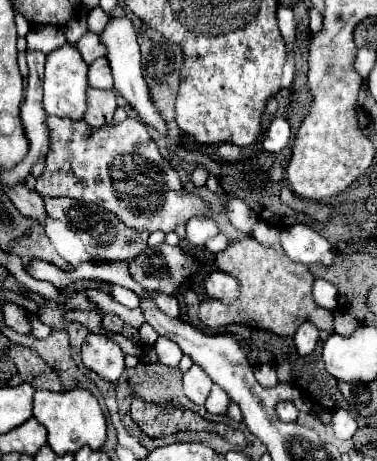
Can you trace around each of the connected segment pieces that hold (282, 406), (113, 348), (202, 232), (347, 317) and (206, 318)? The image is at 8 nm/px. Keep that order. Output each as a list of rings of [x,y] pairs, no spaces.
[[[279,402],[277,404],[277,408],[275,408],[275,412],[277,412],[277,418],[281,420],[281,422],[295,422],[295,418],[297,418],[297,408],[291,404],[291,402]]]
[[[89,334],[81,346],[83,364],[107,382],[117,382],[117,378],[121,376],[125,368],[123,356],[125,354],[115,342],[97,334]]]
[[[191,218],[187,222],[185,230],[187,230],[187,242],[191,246],[199,246],[199,248],[203,248],[209,238],[219,234],[217,224],[213,220],[205,220],[205,218]]]
[[[337,312],[335,316],[335,332],[339,334],[351,334],[359,326],[359,320],[347,312]]]
[[[255,238],[231,242],[225,252],[217,254],[219,270],[231,274],[241,284],[241,296],[233,304],[221,304],[217,300],[205,300],[199,308],[199,318],[209,328],[221,328],[229,324],[243,324],[249,328],[271,330],[279,336],[293,336],[303,320],[311,320],[323,330],[333,328],[329,314],[313,302],[311,284],[313,276],[305,264],[291,262],[287,256],[277,258],[273,250],[265,250]]]

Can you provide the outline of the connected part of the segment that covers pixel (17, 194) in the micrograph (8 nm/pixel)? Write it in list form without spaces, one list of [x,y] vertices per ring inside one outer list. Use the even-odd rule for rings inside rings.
[[[17,186],[13,190],[7,192],[7,196],[11,198],[11,202],[15,204],[15,208],[31,220],[37,220],[41,226],[45,226],[47,222],[47,212],[43,208],[43,198],[37,192],[31,192],[27,186]]]

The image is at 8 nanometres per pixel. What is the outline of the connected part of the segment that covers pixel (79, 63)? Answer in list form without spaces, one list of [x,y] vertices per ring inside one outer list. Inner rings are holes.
[[[65,44],[51,54],[47,54],[47,64],[45,64],[45,82],[43,82],[43,108],[47,114],[61,116],[61,118],[71,118],[71,120],[81,120],[85,116],[87,108],[87,72],[89,66],[81,58],[79,50],[71,44]]]

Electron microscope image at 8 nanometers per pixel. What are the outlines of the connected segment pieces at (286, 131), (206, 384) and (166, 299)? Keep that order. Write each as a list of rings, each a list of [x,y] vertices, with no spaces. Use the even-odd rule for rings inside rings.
[[[275,118],[263,138],[263,148],[267,152],[281,152],[291,138],[291,126],[285,118]]]
[[[193,364],[185,374],[183,374],[183,388],[185,396],[193,400],[195,404],[205,404],[209,392],[211,392],[211,378],[205,374],[205,370],[197,364]]]
[[[153,292],[153,296],[151,296],[151,298],[153,298],[153,300],[155,300],[155,304],[159,306],[159,310],[161,310],[163,314],[167,314],[169,318],[177,318],[177,316],[179,316],[179,306],[177,306],[177,300],[175,300],[173,296]]]

